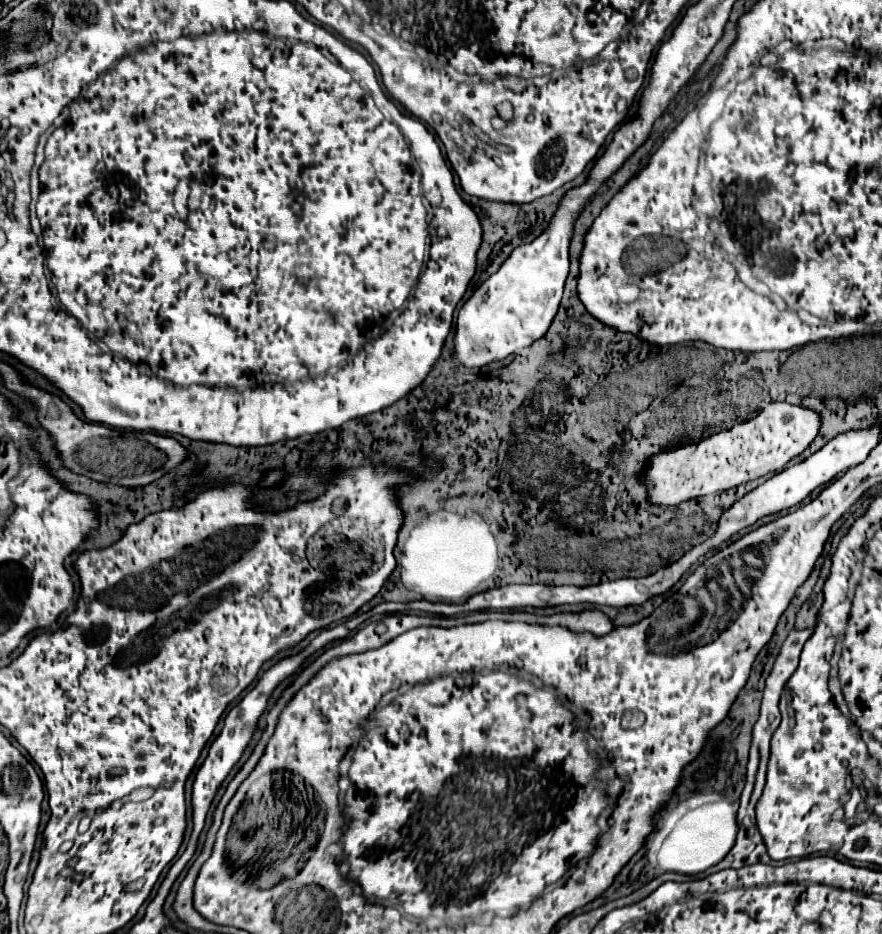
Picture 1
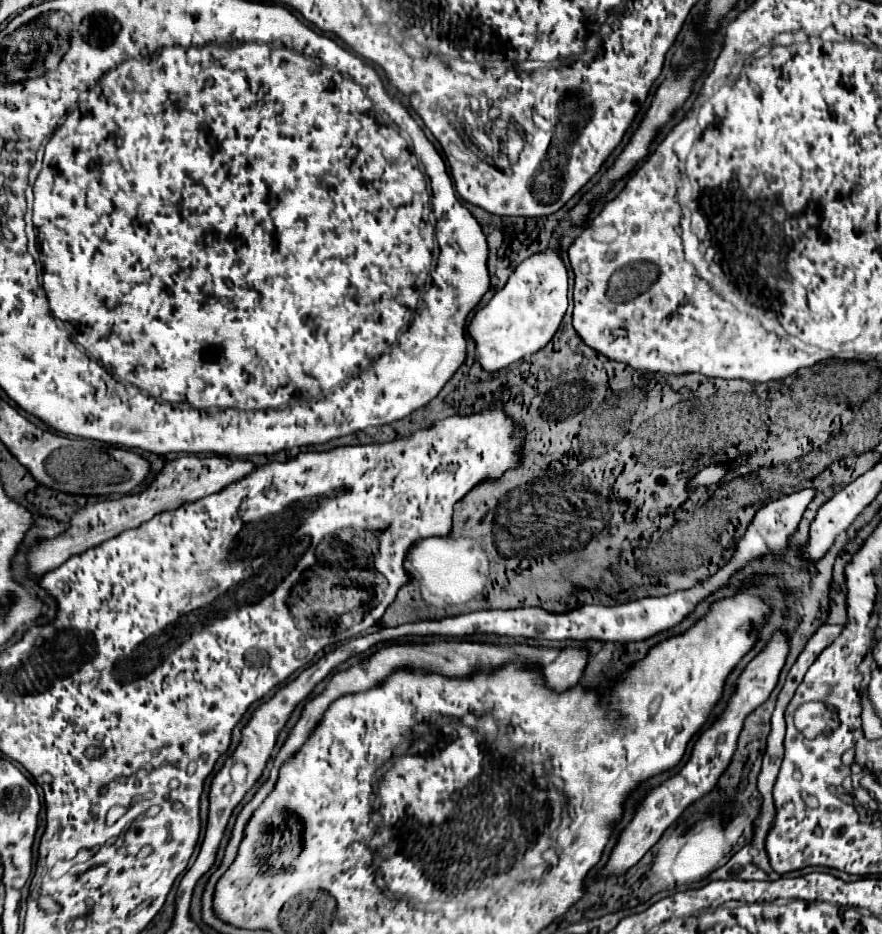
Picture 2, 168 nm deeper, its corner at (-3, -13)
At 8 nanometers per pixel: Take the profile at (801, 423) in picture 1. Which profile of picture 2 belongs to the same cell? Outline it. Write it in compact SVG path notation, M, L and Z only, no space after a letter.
M727 465L705 467L703 471L699 471L697 477L693 477L691 487L705 487L705 485L711 485L711 483L715 483L715 481L721 481L725 473L727 473Z

